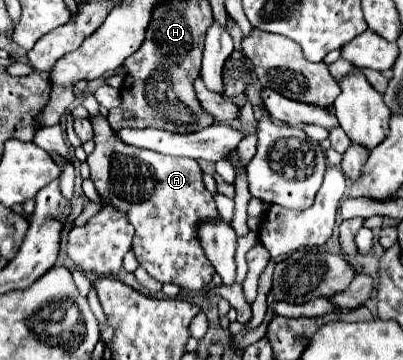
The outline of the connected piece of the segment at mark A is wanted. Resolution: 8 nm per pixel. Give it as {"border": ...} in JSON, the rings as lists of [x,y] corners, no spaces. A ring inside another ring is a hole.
{"border":[[[101,114],[91,118],[91,122],[95,128],[95,150],[87,156],[87,164],[101,202],[89,200],[73,220],[73,226],[85,226],[105,206],[121,208],[135,228],[131,252],[149,276],[161,284],[171,282],[185,290],[201,290],[207,286],[215,270],[203,254],[197,230],[203,220],[219,218],[219,212],[213,194],[203,184],[199,162],[123,144]]]}

